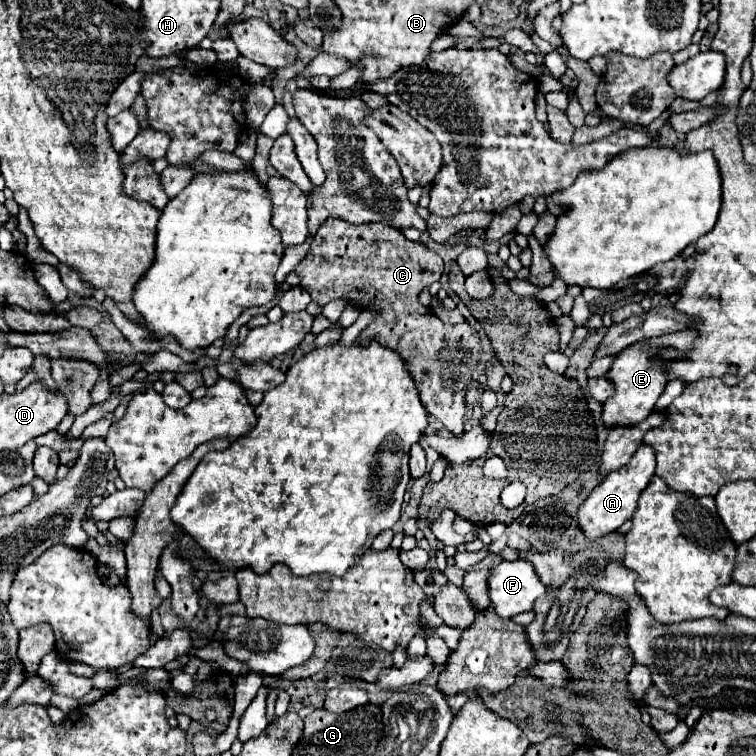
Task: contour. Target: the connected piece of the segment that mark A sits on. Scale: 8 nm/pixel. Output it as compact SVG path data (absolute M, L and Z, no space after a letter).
M642 444L642 448L638 448L638 452L634 454L634 460L630 460L626 468L618 468L618 472L610 472L600 482L600 486L596 486L590 492L590 496L582 502L578 510L578 522L584 534L588 538L598 538L620 528L626 520L630 520L638 508L638 496L654 476L654 470L656 470L656 452L650 444Z

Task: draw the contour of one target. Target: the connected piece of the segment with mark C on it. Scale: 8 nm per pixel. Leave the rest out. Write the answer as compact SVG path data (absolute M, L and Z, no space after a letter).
M328 218L314 236L314 248L306 254L306 260L298 264L296 274L300 278L300 286L310 292L312 300L324 306L334 298L348 298L352 304L358 306L376 306L380 312L378 316L364 328L360 334L360 342L368 342L376 338L380 344L396 350L404 360L414 376L414 382L420 390L420 400L426 410L438 418L452 434L464 432L464 414L466 414L466 386L472 382L472 372L482 362L482 346L476 328L466 320L456 326L444 326L440 318L430 312L430 308L422 306L418 294L432 283L438 281L444 271L442 258L428 250L424 244L410 242L404 238L402 232L396 228L386 228L386 224L360 224L354 226L346 220Z

